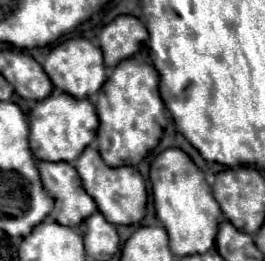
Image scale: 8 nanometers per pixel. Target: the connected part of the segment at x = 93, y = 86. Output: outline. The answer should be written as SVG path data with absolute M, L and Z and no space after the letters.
M72 38L72 40L66 40L66 42L54 46L50 56L44 62L44 72L48 74L48 78L52 80L52 84L58 90L68 92L74 98L88 98L88 96L96 94L106 78L106 68L102 62L100 48L94 46L86 38Z

